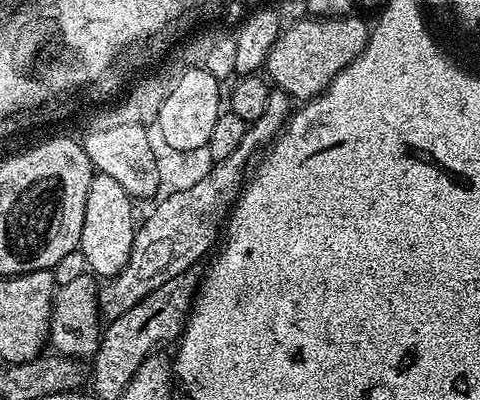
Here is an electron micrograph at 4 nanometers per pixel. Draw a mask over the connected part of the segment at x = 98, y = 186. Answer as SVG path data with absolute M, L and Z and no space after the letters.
M96 172L92 176L86 193L85 220L78 250L83 254L86 266L96 276L115 276L128 262L137 228L132 205L133 199L117 180L101 172Z

